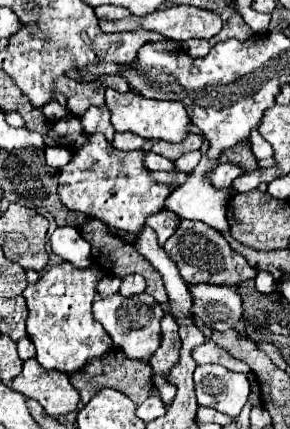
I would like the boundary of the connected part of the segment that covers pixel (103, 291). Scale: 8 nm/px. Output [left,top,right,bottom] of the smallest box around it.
[98,276,120,298]

